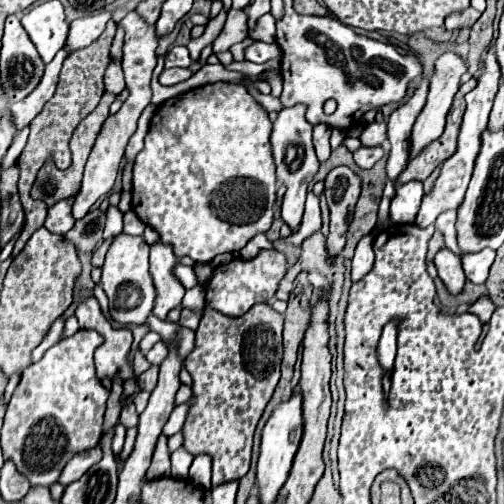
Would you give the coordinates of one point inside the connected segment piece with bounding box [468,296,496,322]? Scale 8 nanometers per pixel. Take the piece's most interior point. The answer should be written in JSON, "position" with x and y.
{"position":[483,308]}

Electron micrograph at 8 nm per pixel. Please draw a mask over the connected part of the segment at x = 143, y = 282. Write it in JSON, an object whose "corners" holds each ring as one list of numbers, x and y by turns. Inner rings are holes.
{"corners":[[118,234,114,236,110,250,106,254,104,266,102,266,102,288,110,300,110,314,120,324,142,324,154,306,154,284,148,272,148,252,150,246,144,242,142,236,130,236,130,234]]}

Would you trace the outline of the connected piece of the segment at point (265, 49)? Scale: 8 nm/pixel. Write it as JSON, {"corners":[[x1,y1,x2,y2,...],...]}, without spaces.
{"corners":[[256,42,246,50,246,60,256,62,256,64,264,64,268,60,280,60,280,48,276,46,276,42,266,44,266,42]]}

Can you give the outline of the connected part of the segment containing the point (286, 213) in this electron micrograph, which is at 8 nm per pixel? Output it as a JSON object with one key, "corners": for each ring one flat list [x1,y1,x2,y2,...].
{"corners":[[296,104,292,108,284,108,278,112,270,142,272,142,274,160,276,160,276,178,286,186,286,194,282,200,282,220,292,230,296,230,302,220,308,186,320,168,320,160,316,158,316,152,312,146,312,124,306,120,304,104]]}

